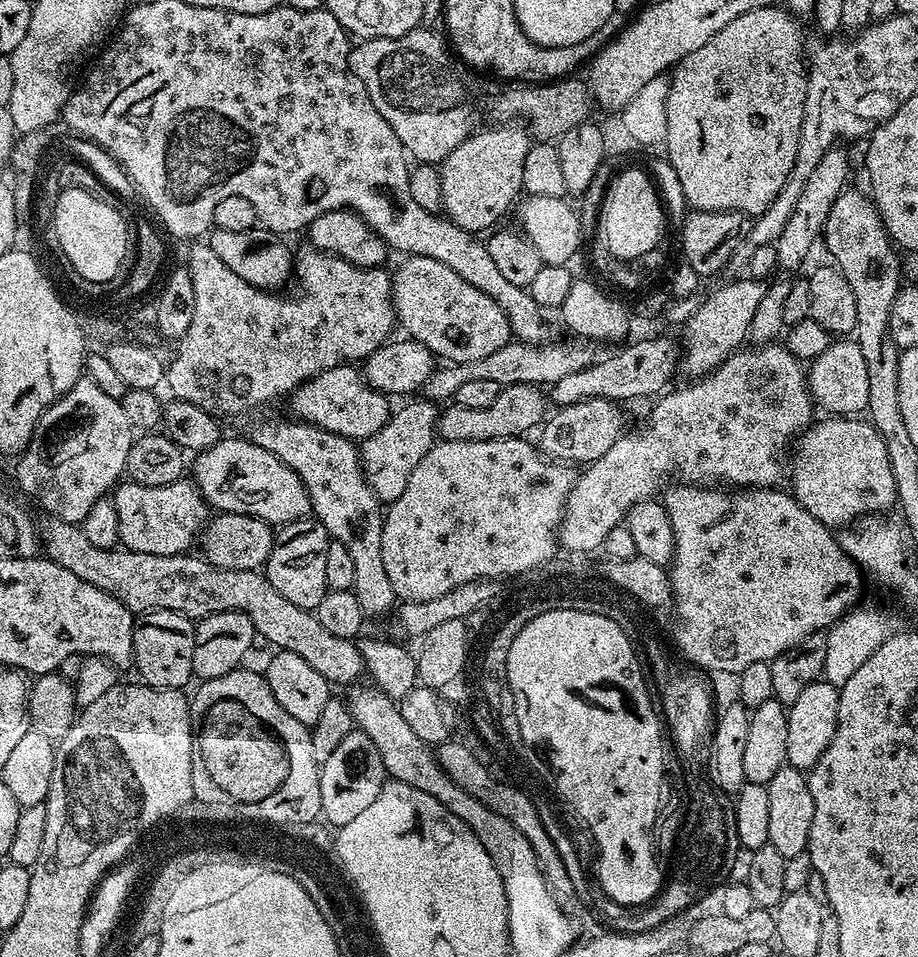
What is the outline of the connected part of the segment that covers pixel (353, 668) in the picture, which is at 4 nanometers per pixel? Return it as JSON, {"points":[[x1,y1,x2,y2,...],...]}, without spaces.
{"points":[[56,516,41,519,38,524,38,536,42,541,42,552,45,557,58,566,66,566,70,574,78,574,82,582,90,582,90,586,98,586,98,590,106,590,118,602,122,602,133,614,170,610,182,614,187,620,199,622,207,616,222,614,223,612,241,612,254,622,257,637,262,641,269,640,273,649,282,652,293,652,313,666,318,674,322,674,330,684,344,684,348,686,357,683,360,676,365,673,364,659,359,647,351,640,335,638,330,630,323,629,315,613,311,609,294,606,294,602,286,602,278,590,268,581,267,575,260,570,226,570,214,566,203,555,185,554,183,556,167,556,166,554,142,554,127,550,109,550,99,548,86,538,83,527,60,520]]}

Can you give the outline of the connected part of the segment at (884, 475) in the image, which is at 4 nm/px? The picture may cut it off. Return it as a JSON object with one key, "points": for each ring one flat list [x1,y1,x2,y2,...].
{"points":[[837,415,824,419,828,420,817,419,811,426,805,428,795,441,794,455,790,460,790,480,792,476,790,491,801,506,810,510,814,518,818,518,818,522,822,522,830,529,840,530,845,526,855,525,852,523,867,512,884,512,891,504,893,507,897,503,896,482,886,442,873,424,864,418]]}

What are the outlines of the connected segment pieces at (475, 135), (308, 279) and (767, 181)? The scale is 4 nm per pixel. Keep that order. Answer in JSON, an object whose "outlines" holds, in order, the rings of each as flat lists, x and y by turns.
{"outlines":[[[515,123,491,127,485,132,473,131,471,136,466,137,454,150,450,150,450,154,439,165,443,215,453,220,458,226,462,226,462,230,473,234,484,234,495,229,501,223,499,220,511,208,513,211,514,205,521,199,524,192,522,165,525,164,528,153,529,133]],[[200,242,196,249,188,256,186,267,190,278,194,282,194,318,190,322,190,330,175,345,176,361,169,363,166,368,166,388,172,391,171,395,182,402,194,402,202,410,206,410,211,416,225,418,224,416,244,416,247,412,252,412,255,408,260,408,263,404,272,404,279,396,291,397,292,391,299,384,304,384,310,378,314,378,318,373,324,372,327,368,333,368,345,362,364,362,368,356,374,354,385,344,392,335,392,327,397,327,398,321,396,311,392,305,392,277,387,267,378,268,356,268,350,262,346,262,340,256,332,256,328,252,323,252,311,246,296,248,294,252,294,285,296,293,292,300,279,300,277,293,272,290,255,288,248,282,242,282,214,250,208,248,207,243]],[[759,8,734,18,671,73,666,149,689,209,761,216,794,166,806,106,806,52,804,56,801,21,780,8]]]}

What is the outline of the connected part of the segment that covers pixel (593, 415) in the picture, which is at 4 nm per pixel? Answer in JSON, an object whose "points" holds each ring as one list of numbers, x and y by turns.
{"points":[[594,398,586,402,576,402,574,406,566,408,556,408,555,411,547,417,543,425,538,447,541,452,550,460,563,462,565,465,580,464,587,466,602,458,614,442,625,431,624,416,620,413,621,405,614,400,603,400]]}

